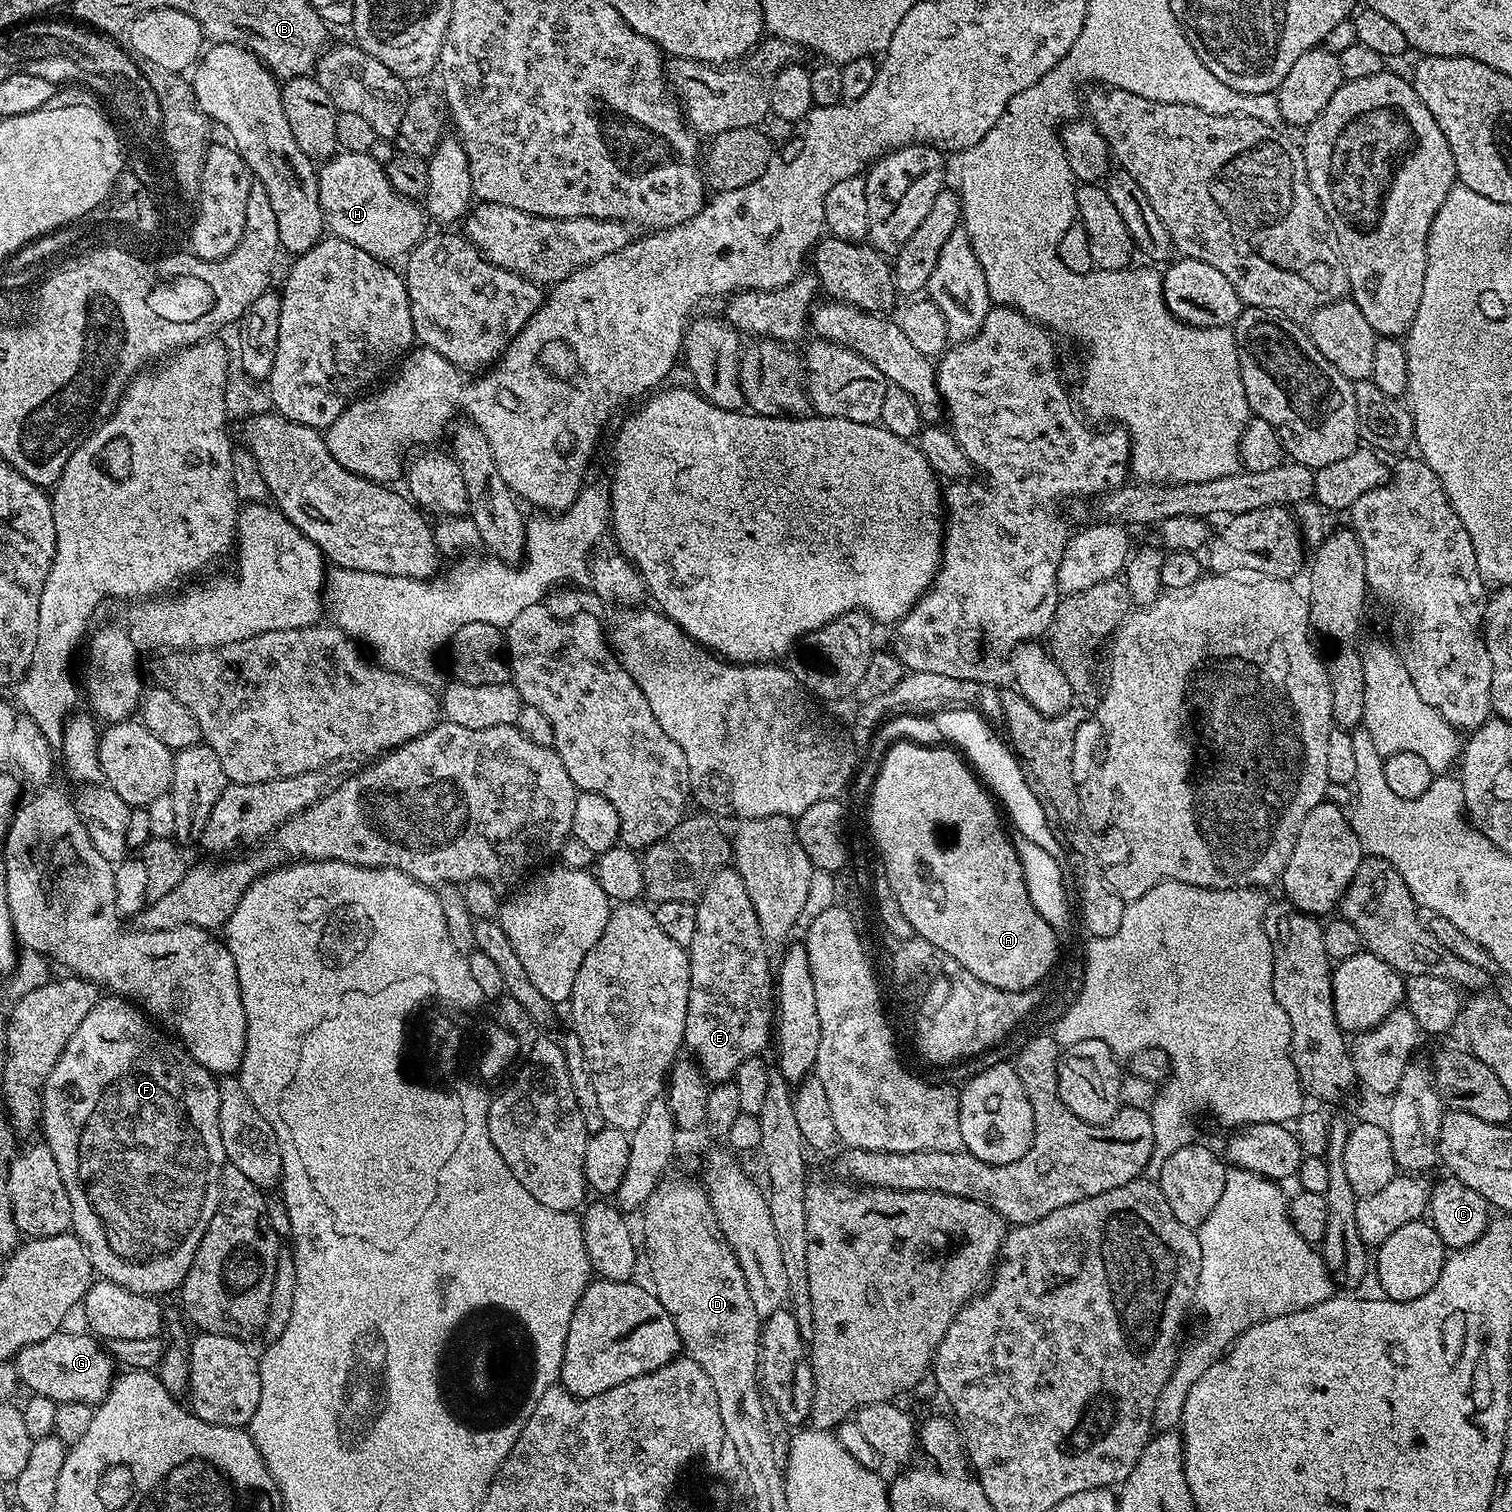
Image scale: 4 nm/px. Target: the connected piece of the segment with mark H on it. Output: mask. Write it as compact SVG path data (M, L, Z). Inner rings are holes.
M337 151L336 155L323 161L319 169L320 204L327 231L333 237L366 250L366 254L376 256L385 262L395 261L395 256L403 257L416 247L425 235L426 212L415 199L405 198L392 188L385 172L385 165L375 160L375 155L366 152Z

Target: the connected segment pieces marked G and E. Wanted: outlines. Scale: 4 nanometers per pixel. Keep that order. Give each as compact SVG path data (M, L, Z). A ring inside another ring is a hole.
M61 1330L26 1346L14 1358L19 1383L37 1396L48 1396L57 1404L82 1402L98 1406L112 1391L114 1361L107 1347L97 1337L80 1332Z
M735 867L717 868L700 899L695 901L695 906L698 927L694 929L694 942L686 949L690 966L690 994L683 1047L692 1051L689 1052L691 1059L700 1065L705 1080L731 1081L738 1066L742 1066L746 1058L761 1055L774 1036L774 968L768 965L770 948L759 928L758 914L751 904L750 894Z

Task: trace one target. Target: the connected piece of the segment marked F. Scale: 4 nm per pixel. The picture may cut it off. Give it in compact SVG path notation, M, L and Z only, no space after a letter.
M105 995L94 1006L94 1010L90 1010L90 1014L86 1014L84 1021L78 1026L78 1030L74 1030L74 1038L70 1038L70 1042L66 1042L66 1046L62 1050L62 1054L52 1063L52 1069L48 1071L48 1075L42 1081L42 1128L44 1124L44 1136L48 1148L54 1154L54 1162L58 1162L58 1170L62 1174L62 1182L66 1186L66 1194L70 1194L70 1206L72 1207L72 1226L71 1231L86 1246L86 1250L90 1254L90 1262L92 1263L92 1271L97 1277L114 1282L118 1286L126 1286L126 1290L134 1290L142 1292L146 1296L153 1298L163 1297L163 1292L175 1293L177 1289L183 1285L186 1274L190 1270L190 1266L194 1262L194 1254L198 1250L198 1246L202 1242L202 1238L206 1234L206 1230L210 1226L210 1218L214 1218L214 1210L218 1210L218 1202L220 1201L220 1175L226 1163L224 1159L224 1147L222 1146L222 1134L218 1130L218 1102L220 1101L220 1085L217 1077L213 1073L203 1068L193 1056L184 1049L184 1045L177 1042L171 1035L165 1034L137 1005L115 995Z

